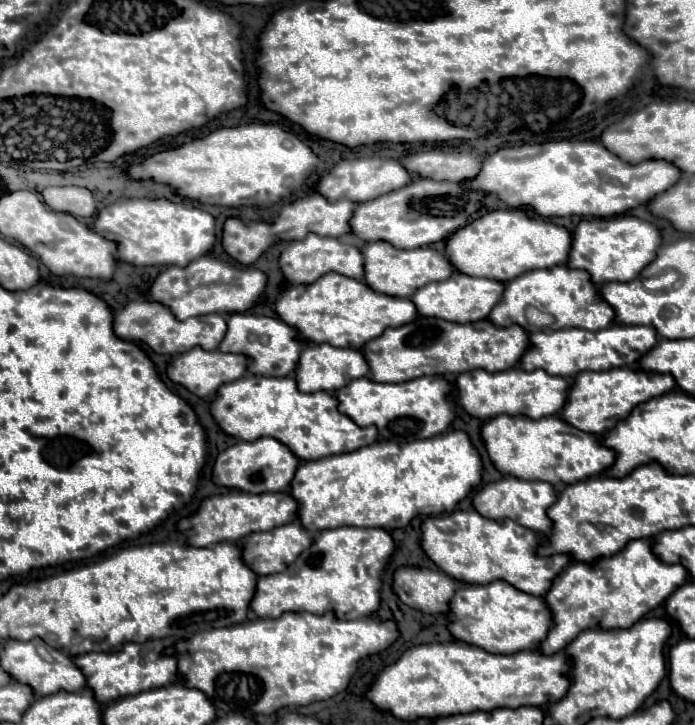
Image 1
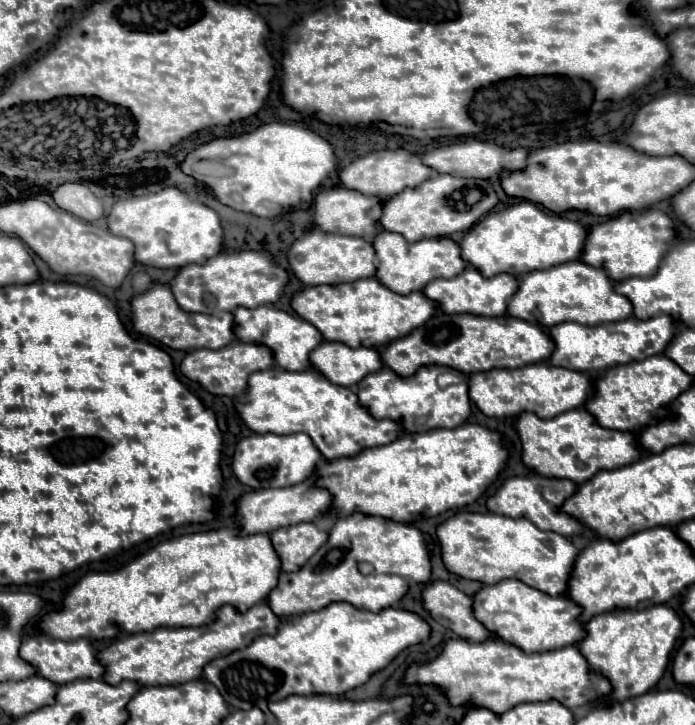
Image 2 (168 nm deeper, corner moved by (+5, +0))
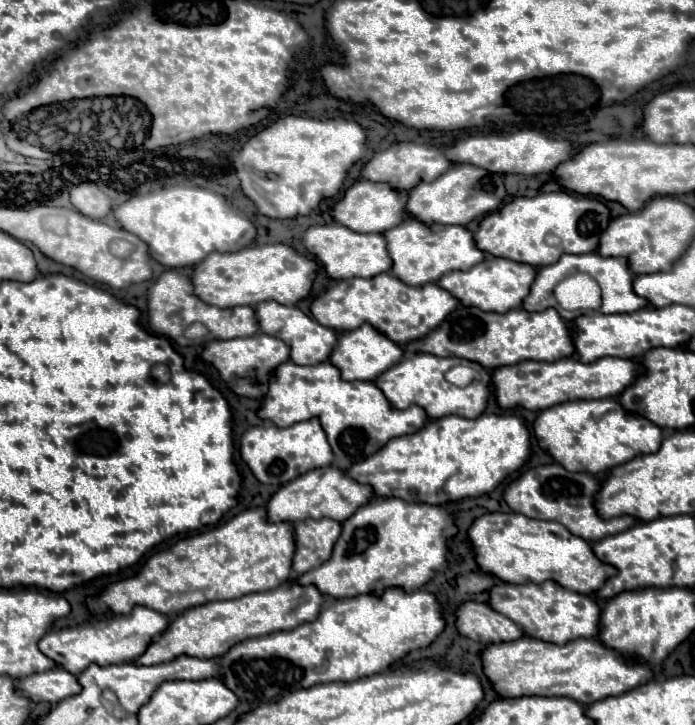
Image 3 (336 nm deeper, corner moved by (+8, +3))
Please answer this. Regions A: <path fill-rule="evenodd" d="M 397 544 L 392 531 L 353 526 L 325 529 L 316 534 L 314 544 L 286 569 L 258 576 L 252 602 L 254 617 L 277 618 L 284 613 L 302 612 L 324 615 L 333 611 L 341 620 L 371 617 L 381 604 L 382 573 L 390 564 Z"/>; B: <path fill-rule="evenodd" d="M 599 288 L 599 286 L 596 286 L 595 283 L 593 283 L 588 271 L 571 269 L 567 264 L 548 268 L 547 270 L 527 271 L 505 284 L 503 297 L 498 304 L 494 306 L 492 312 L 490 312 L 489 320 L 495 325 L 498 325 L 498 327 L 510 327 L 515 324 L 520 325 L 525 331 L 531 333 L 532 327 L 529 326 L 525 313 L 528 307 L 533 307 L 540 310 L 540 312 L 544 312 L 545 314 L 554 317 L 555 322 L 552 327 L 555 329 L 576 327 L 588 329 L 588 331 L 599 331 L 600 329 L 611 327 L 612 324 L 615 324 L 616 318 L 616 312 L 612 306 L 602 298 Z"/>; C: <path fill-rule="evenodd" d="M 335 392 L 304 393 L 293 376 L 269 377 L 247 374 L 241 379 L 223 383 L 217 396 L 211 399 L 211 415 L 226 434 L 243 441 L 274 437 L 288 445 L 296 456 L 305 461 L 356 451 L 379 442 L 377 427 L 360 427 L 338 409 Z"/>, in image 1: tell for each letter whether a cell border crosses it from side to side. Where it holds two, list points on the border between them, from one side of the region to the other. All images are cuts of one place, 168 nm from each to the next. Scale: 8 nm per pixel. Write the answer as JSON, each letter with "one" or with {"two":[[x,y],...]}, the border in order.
{"A":"one","B":"one","C":"one"}

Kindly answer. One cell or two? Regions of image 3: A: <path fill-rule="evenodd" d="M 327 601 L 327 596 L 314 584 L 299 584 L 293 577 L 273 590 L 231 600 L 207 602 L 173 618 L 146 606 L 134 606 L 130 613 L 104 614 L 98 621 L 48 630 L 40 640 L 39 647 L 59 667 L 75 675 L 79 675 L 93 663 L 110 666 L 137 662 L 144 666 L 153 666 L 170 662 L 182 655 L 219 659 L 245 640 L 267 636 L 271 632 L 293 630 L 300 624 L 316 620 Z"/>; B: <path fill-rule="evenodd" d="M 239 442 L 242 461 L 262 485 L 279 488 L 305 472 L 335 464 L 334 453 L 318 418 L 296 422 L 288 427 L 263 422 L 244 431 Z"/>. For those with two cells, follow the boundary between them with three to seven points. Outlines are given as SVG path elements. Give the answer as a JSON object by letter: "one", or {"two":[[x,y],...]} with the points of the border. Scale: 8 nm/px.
{"A":{"two":[[172,618],[165,630],[134,661]]},"B":"one"}

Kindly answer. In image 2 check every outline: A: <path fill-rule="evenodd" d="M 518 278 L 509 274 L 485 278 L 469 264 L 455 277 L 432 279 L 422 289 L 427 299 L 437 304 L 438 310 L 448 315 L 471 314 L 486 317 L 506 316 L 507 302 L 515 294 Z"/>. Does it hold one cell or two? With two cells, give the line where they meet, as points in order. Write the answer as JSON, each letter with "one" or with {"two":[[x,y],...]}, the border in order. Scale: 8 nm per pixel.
{"A":"one"}

